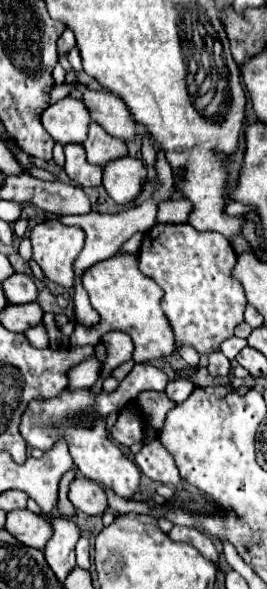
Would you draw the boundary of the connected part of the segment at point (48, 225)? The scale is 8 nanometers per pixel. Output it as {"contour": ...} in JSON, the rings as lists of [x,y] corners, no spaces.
{"contour":[[[42,221],[32,233],[32,259],[44,271],[44,277],[70,289],[74,285],[72,261],[84,247],[84,231],[60,221]]]}

